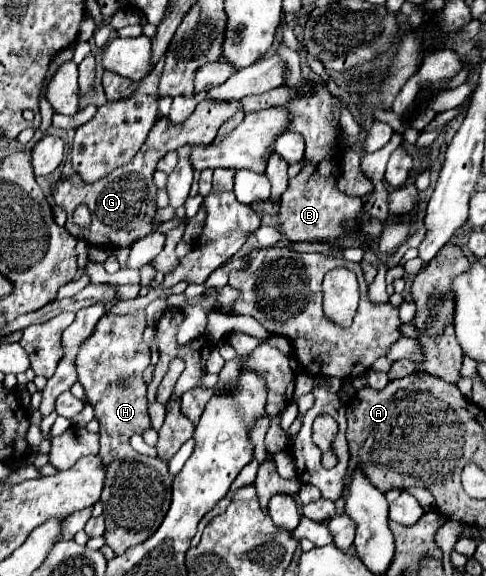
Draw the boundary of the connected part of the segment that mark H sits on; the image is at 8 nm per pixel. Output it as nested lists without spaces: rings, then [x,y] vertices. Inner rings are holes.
[[[144,311],[130,315],[108,313],[98,321],[96,331],[76,357],[78,381],[84,387],[86,401],[94,407],[94,415],[100,421],[100,457],[108,465],[108,479],[100,497],[106,519],[104,539],[116,555],[146,541],[162,523],[172,499],[168,465],[162,459],[136,453],[128,443],[134,433],[144,433],[151,427],[146,383],[142,379],[144,369],[150,365],[150,349],[142,341],[144,327]]]

